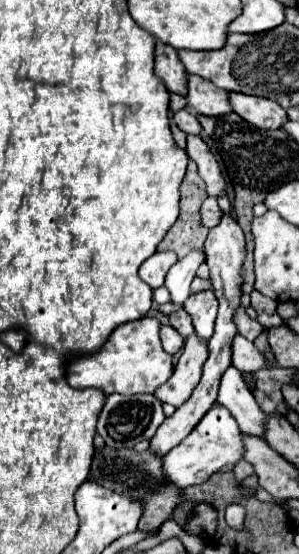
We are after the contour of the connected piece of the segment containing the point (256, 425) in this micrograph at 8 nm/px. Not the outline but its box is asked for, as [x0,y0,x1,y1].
[217,368,265,438]

